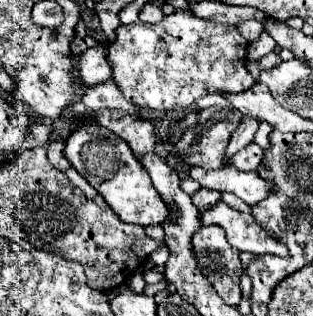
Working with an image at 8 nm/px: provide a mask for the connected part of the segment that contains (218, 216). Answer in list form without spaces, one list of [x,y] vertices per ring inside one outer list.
[[[218,200],[214,206],[208,206],[200,214],[200,222],[204,226],[216,224],[224,228],[228,242],[238,248],[240,252],[252,252],[252,254],[274,254],[274,256],[286,256],[288,250],[282,242],[274,240],[250,214],[240,212],[222,200]]]

